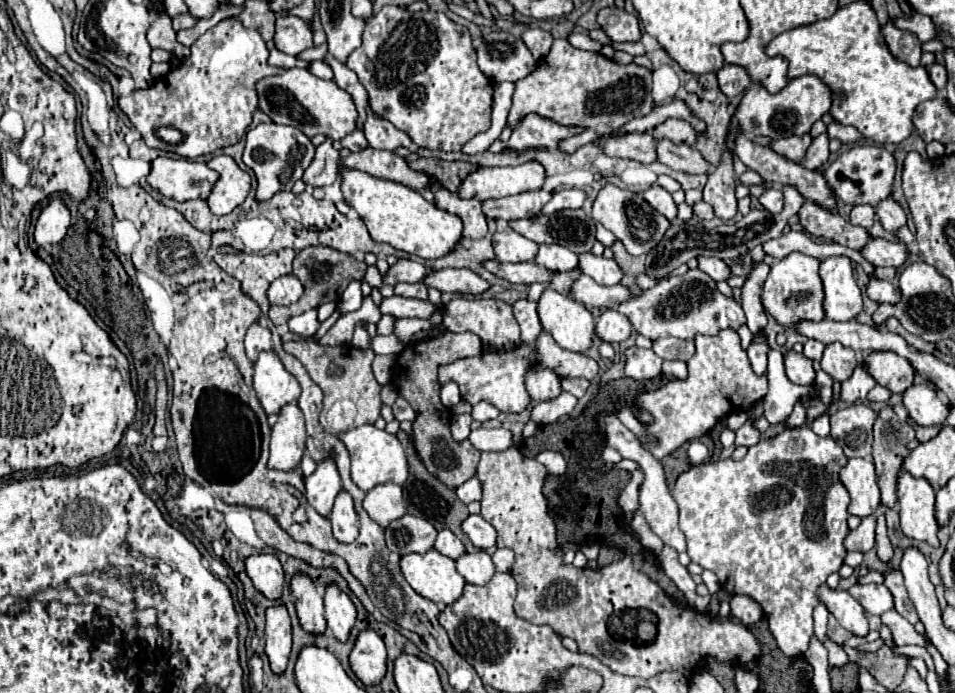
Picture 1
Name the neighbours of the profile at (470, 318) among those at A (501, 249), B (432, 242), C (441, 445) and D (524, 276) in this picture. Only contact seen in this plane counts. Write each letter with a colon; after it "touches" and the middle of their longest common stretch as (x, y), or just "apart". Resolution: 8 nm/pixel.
A: apart
B: apart
C: touches (469, 332)
D: apart

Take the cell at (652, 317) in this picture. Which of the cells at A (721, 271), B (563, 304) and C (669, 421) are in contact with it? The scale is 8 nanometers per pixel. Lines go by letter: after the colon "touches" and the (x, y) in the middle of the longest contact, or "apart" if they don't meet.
A: touches (707, 274)
B: apart
C: touches (714, 334)

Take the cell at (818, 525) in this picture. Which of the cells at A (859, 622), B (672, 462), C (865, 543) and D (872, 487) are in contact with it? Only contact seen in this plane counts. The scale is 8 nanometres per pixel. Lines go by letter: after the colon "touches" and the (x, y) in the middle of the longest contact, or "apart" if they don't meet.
A: touches (818, 590)
B: touches (678, 476)
C: touches (843, 541)
D: touches (845, 486)

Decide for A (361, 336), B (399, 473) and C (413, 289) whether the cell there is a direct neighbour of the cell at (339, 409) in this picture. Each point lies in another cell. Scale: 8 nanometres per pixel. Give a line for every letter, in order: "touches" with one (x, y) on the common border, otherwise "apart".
A: touches (359, 347)
B: touches (355, 427)
C: apart

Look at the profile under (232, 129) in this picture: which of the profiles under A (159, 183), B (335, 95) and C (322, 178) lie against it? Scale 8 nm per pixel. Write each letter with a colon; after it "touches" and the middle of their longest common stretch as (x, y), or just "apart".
A: touches (188, 158)
B: touches (261, 79)
C: apart

